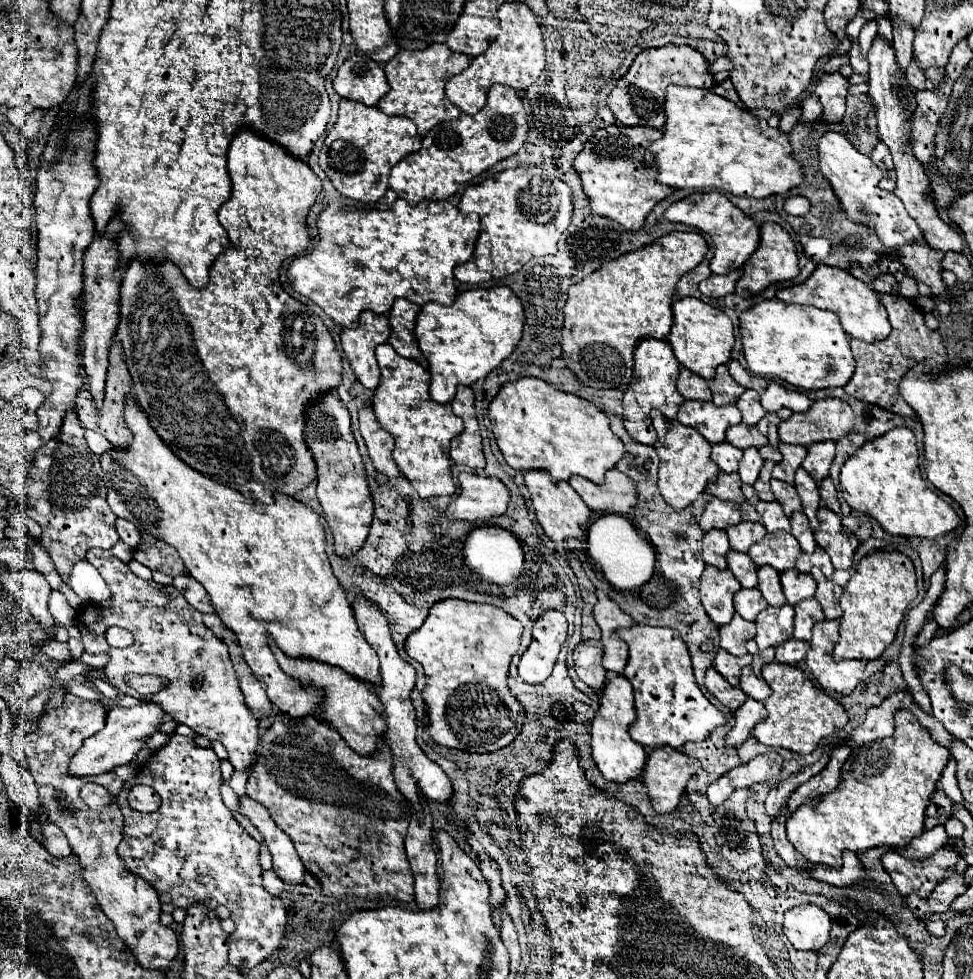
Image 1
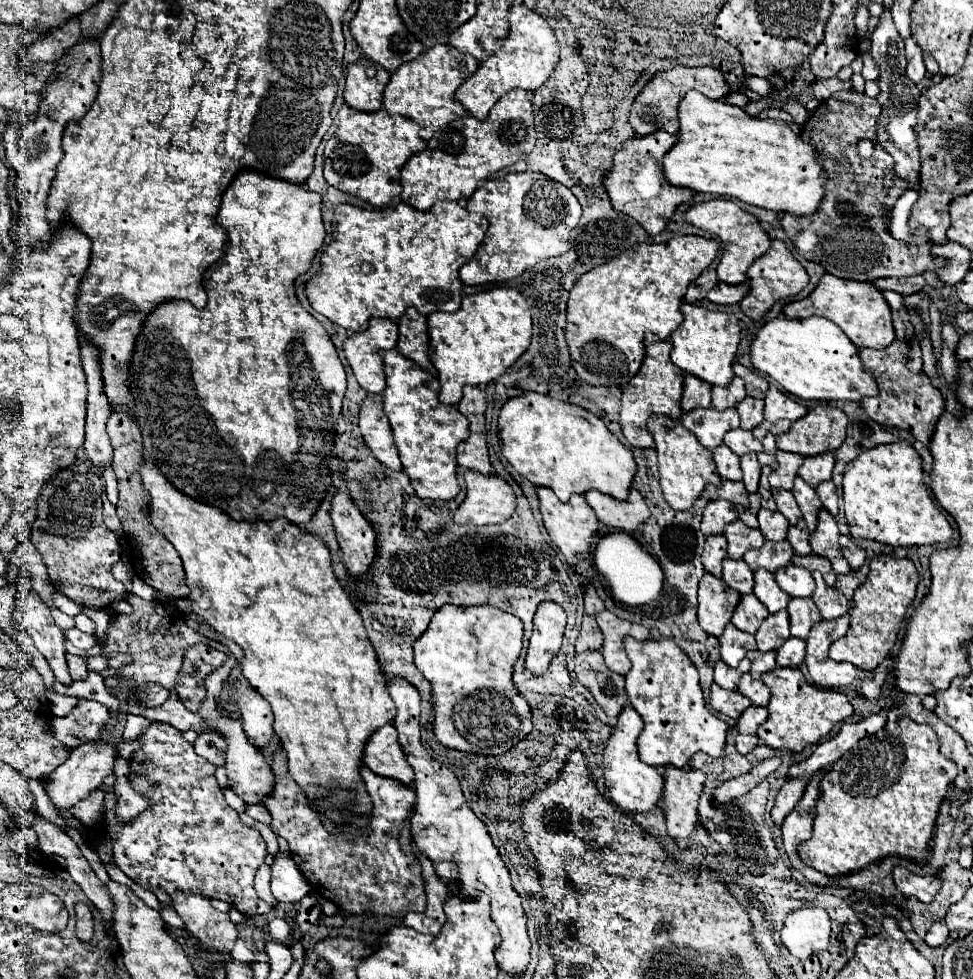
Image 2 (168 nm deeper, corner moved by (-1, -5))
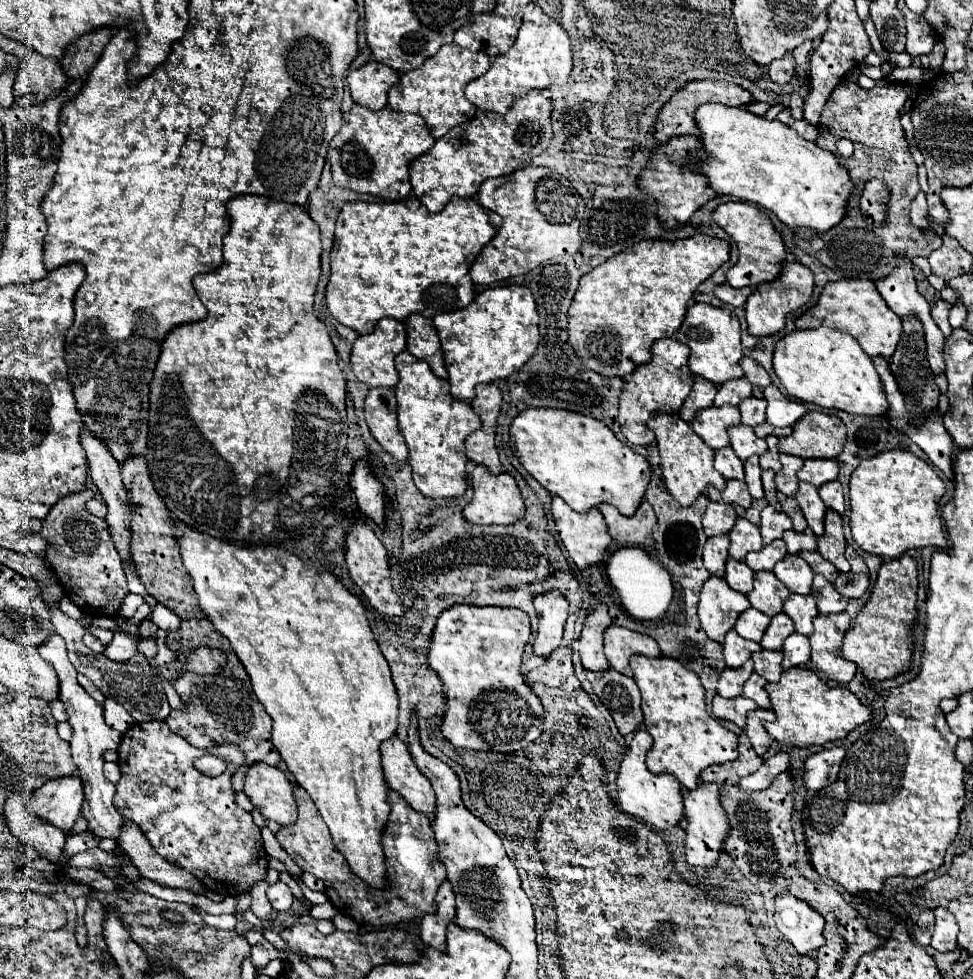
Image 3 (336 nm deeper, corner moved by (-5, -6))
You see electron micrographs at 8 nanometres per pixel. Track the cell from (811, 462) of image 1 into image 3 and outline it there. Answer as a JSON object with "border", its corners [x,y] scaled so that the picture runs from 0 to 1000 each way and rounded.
{"border":[[[829,469],[823,481],[819,483],[819,489],[844,497],[850,491],[858,491],[860,485],[862,485],[860,469]]]}

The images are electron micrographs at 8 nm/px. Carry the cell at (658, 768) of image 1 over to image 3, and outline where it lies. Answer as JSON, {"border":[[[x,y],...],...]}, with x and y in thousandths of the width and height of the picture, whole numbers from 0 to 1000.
{"border":[[[718,800],[714,808],[702,810],[702,822],[704,822],[704,875],[714,892],[725,892],[727,886],[735,884],[739,869],[743,867],[743,857],[749,849],[745,828],[739,820],[739,804],[735,800]]]}

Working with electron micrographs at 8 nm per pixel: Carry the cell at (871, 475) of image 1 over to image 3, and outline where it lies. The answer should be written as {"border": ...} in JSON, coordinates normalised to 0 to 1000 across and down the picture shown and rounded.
{"border":[[[916,459],[889,469],[877,481],[873,499],[873,538],[879,555],[887,563],[922,571],[926,565],[942,559],[973,559],[965,528],[965,510],[971,504],[971,493],[957,475],[938,463]]]}

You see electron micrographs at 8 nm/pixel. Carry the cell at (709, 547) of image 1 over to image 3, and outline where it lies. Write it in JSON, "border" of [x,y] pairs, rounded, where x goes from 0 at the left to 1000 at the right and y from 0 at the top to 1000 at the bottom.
{"border":[[[729,549],[723,561],[723,575],[731,587],[743,589],[745,587],[745,573],[747,573],[747,561],[749,561],[749,549]]]}

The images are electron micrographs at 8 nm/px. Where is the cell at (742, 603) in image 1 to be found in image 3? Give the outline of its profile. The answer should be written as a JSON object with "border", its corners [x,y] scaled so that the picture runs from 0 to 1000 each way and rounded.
{"border":[[[770,620],[768,624],[764,624],[755,636],[755,645],[766,651],[766,653],[772,653],[772,655],[782,655],[788,638],[790,638],[792,630],[788,630],[786,626],[778,624],[776,620]]]}

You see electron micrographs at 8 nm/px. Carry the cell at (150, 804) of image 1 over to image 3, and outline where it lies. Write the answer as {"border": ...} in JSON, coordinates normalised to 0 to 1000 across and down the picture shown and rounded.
{"border":[[[126,837],[120,861],[126,869],[131,869],[137,884],[143,888],[145,896],[151,896],[151,898],[163,902],[165,906],[192,908],[202,914],[211,912],[211,906],[194,890],[188,890],[188,888],[180,886],[178,882],[170,879],[165,873],[159,873],[157,865],[147,855],[147,849],[135,837]]]}

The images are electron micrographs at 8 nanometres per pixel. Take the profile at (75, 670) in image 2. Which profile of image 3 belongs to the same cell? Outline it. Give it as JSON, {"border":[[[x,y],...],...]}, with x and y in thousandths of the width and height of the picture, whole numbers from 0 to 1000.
{"border":[[[79,689],[79,696],[81,696],[81,700],[83,700],[83,702],[85,702],[98,716],[102,716],[102,718],[108,716],[108,710],[106,710],[106,708],[104,708],[104,706],[102,706],[102,704],[100,704],[87,689]]]}

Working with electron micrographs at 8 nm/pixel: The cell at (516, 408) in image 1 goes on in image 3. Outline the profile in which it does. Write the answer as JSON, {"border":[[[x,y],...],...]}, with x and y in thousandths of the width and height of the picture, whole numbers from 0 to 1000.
{"border":[[[546,416],[546,418],[535,420],[527,428],[523,436],[523,444],[529,465],[533,473],[542,479],[542,483],[550,487],[566,506],[575,506],[589,522],[599,524],[622,512],[634,518],[640,526],[651,526],[651,522],[661,512],[663,497],[669,487],[669,477],[665,469],[649,461],[644,455],[640,455],[632,446],[632,442],[616,428],[609,428],[597,422],[587,422],[587,420]]]}

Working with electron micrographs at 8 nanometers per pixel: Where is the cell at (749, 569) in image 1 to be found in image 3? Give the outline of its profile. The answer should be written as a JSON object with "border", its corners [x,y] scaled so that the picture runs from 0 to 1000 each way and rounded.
{"border":[[[747,571],[747,583],[745,583],[745,593],[749,596],[751,602],[760,604],[760,606],[770,606],[774,602],[774,583],[768,579],[768,575],[764,573],[755,573],[755,571]]]}

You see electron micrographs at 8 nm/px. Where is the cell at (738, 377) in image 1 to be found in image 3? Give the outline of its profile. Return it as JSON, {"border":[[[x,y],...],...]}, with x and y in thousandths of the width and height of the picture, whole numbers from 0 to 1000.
{"border":[[[764,365],[762,367],[762,375],[764,375],[764,379],[766,379],[766,385],[772,389],[772,393],[774,393],[774,403],[776,406],[782,406],[784,403],[784,397],[788,395],[788,393],[792,393],[792,385],[788,383],[788,379],[780,373],[780,371],[776,371],[774,367],[770,367],[770,365]]]}

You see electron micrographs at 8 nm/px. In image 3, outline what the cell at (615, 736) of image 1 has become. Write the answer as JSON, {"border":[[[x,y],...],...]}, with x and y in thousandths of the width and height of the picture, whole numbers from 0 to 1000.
{"border":[[[655,745],[644,761],[644,767],[638,775],[634,790],[634,806],[638,828],[671,843],[677,849],[683,849],[696,843],[702,837],[702,816],[700,816],[700,800],[686,790],[671,792],[663,781],[663,771],[669,765],[669,751],[663,745]]]}

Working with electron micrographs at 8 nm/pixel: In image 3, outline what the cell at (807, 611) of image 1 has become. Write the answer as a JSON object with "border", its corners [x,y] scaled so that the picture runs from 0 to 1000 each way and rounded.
{"border":[[[811,608],[811,612],[807,614],[805,624],[815,632],[819,647],[823,649],[834,649],[836,647],[836,632],[840,630],[840,618],[838,612],[834,608],[825,610],[825,608]]]}

